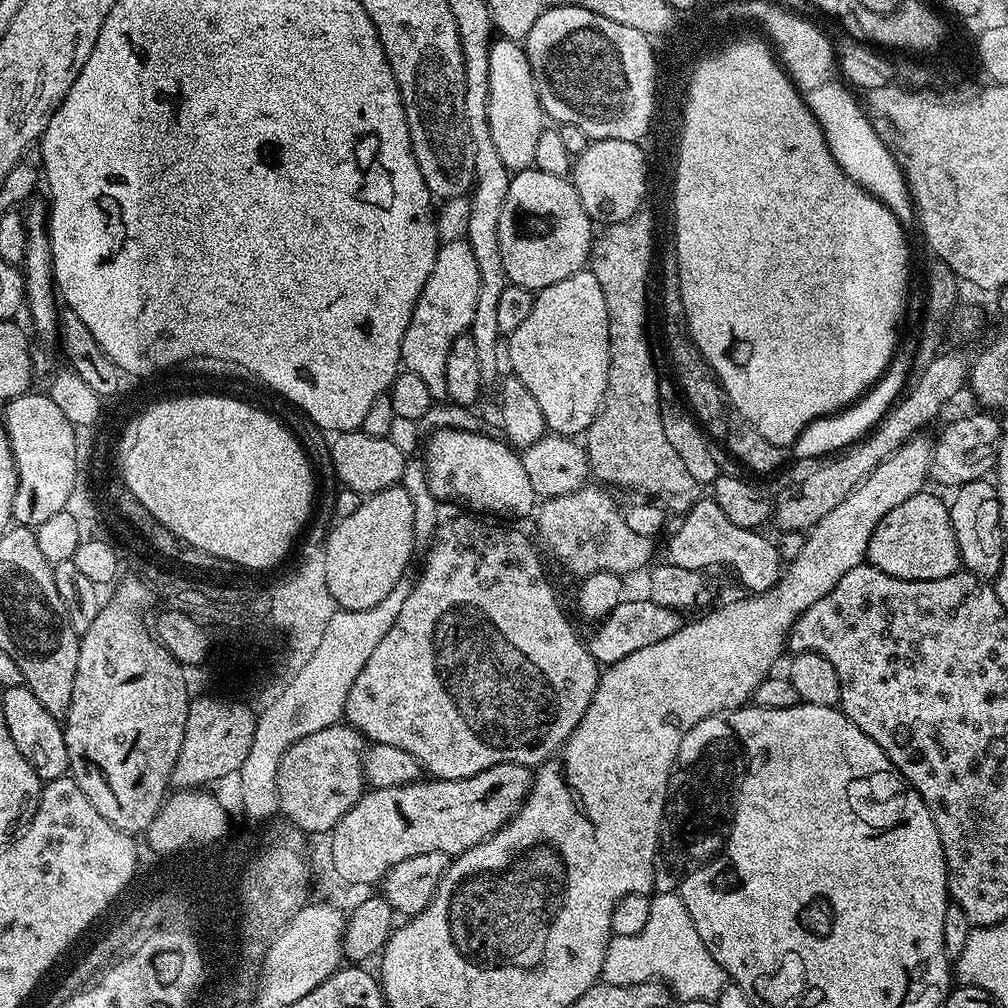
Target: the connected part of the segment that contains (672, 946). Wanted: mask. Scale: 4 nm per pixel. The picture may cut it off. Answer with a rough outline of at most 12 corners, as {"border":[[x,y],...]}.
{"border":[[657,891],[615,956],[660,956],[647,979],[677,1001],[715,1002],[728,973],[675,892]]}

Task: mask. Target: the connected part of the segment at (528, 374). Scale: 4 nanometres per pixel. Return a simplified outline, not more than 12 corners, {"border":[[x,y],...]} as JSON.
{"border":[[590,270],[535,293],[506,364],[547,431],[587,433],[608,385]]}

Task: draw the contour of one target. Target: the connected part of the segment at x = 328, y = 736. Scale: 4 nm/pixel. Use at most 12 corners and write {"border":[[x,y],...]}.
{"border":[[306,734],[278,766],[279,815],[331,833],[366,791],[366,741]]}

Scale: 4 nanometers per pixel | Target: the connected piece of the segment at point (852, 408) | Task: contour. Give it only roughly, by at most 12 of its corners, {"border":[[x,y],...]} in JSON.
{"border":[[897,347],[859,400],[806,425],[797,461],[831,456],[871,432],[905,391],[912,348]]}

